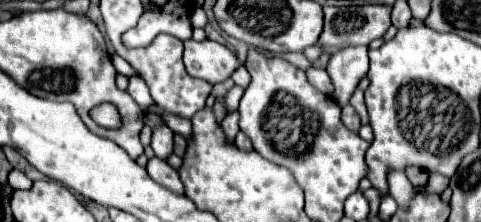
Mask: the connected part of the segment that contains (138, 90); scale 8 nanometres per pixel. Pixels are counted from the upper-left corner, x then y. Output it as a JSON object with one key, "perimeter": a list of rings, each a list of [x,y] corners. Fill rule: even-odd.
{"perimeter":[[[129,76],[127,92],[131,94],[131,98],[133,98],[145,112],[153,112],[153,114],[163,116],[163,112],[157,110],[157,106],[153,104],[153,100],[151,100],[151,96],[149,96],[149,90],[147,90],[147,86],[143,84],[143,80],[141,80],[139,76]]]}

